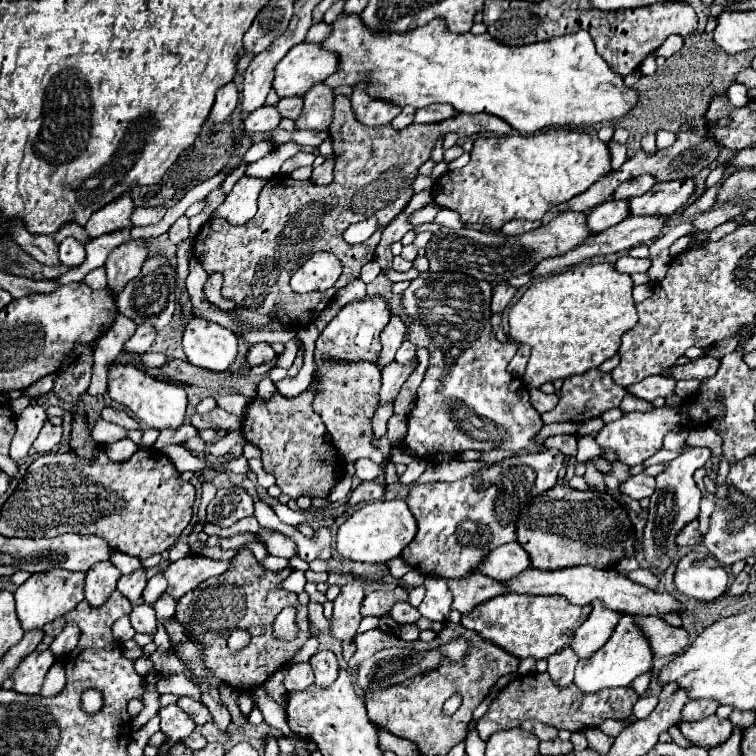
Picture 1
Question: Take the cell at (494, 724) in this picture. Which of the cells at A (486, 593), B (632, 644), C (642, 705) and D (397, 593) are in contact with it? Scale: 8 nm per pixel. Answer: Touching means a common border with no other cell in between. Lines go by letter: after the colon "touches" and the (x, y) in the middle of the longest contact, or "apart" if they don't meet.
A: apart
B: touches (598, 690)
C: touches (633, 705)
D: apart

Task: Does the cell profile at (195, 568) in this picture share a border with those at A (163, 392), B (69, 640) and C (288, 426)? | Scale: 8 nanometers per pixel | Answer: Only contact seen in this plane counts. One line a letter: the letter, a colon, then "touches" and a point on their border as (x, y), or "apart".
A: apart
B: apart
C: apart

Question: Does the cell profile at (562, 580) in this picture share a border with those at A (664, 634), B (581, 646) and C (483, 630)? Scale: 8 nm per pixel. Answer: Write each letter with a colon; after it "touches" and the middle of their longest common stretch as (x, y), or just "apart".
A: touches (649, 615)
B: touches (606, 606)
C: touches (549, 594)

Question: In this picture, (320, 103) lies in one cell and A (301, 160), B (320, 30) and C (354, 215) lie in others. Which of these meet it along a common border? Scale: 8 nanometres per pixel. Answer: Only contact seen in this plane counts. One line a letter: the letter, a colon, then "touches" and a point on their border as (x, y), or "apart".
A: apart
B: apart
C: touches (332, 113)

